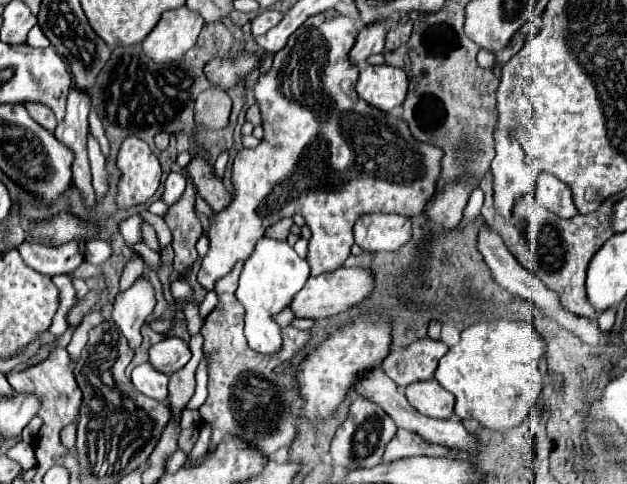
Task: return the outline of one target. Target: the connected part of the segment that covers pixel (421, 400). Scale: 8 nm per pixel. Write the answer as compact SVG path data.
M437 380L415 382L405 388L405 396L413 408L429 418L451 418L455 396L447 392Z

